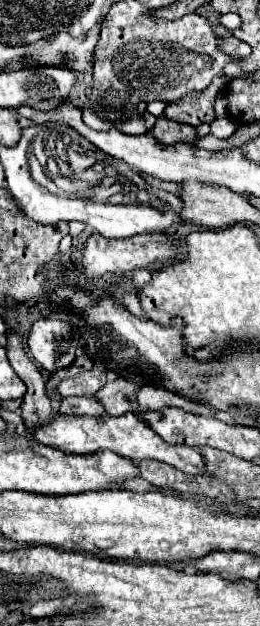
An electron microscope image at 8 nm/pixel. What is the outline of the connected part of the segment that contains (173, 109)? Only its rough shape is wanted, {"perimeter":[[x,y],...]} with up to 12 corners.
{"perimeter":[[225,77],[167,105],[165,117],[201,125],[215,119],[213,103]]}

